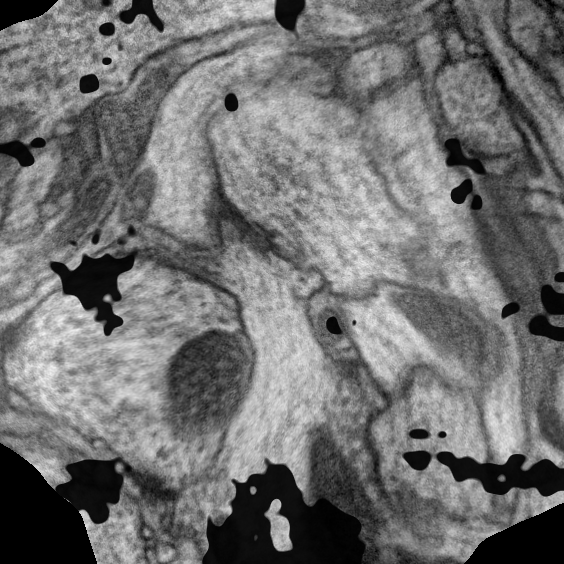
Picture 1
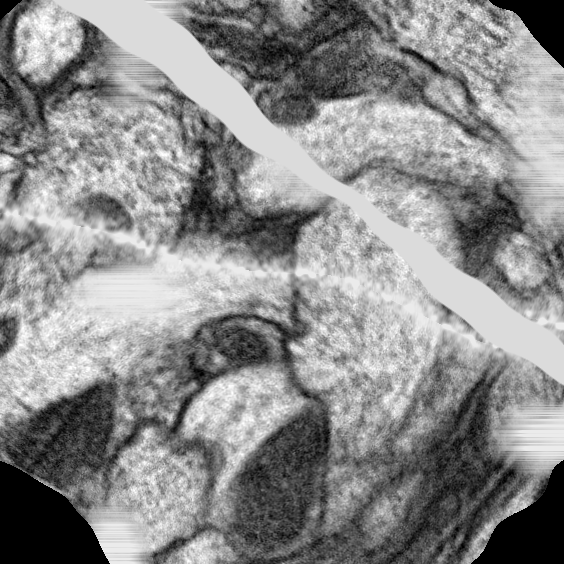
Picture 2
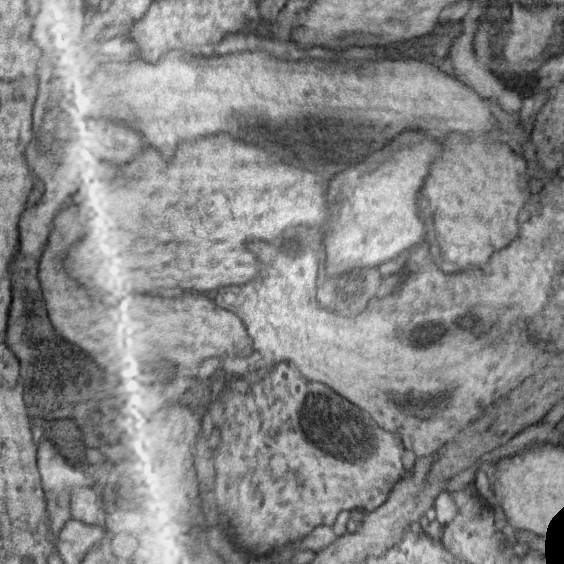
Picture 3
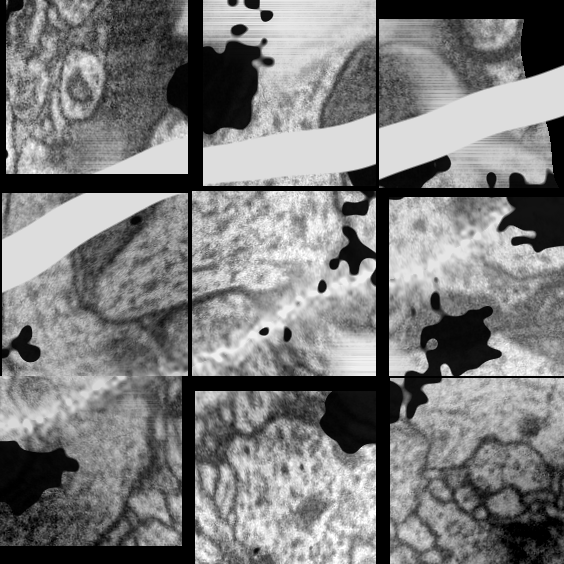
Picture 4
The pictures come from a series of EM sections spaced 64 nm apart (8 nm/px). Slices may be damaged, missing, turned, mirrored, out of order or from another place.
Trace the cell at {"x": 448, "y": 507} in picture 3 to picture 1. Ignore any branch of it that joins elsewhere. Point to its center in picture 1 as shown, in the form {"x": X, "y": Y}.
{"x": 164, "y": 554}

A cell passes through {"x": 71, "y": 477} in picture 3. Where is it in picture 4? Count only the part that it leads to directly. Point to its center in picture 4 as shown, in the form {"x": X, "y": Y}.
{"x": 147, "y": 504}

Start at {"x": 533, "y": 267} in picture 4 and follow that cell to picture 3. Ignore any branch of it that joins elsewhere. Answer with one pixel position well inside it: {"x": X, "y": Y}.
{"x": 471, "y": 201}

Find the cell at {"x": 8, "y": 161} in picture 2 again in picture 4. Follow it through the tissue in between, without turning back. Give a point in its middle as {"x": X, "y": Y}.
{"x": 412, "y": 531}

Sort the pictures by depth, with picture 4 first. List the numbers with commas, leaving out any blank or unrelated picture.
4, 2, 1, 3

